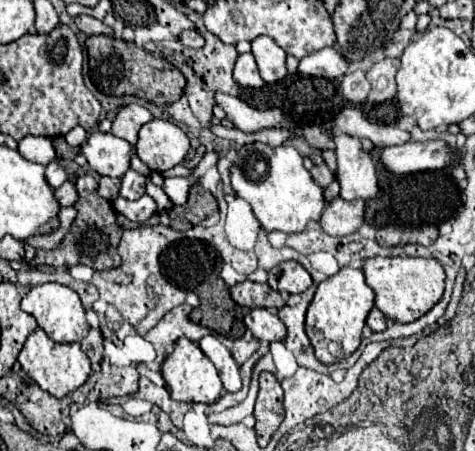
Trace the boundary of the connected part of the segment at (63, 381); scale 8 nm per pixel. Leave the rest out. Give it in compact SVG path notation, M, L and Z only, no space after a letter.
M36 328L36 330L28 336L28 340L26 340L26 344L24 344L24 348L22 348L20 356L18 356L18 362L20 362L22 370L24 370L42 390L50 392L50 394L56 396L56 398L62 398L62 396L74 392L74 390L80 388L80 386L88 380L88 376L90 376L90 360L88 360L88 356L80 350L80 344L78 344L78 342L58 344L58 342L54 342L52 338L48 338L42 328Z

